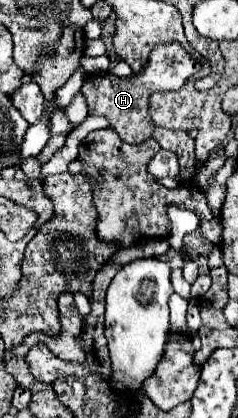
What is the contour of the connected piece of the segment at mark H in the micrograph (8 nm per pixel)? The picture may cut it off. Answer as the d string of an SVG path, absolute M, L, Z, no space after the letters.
M171 42L171 44L157 44L151 54L147 64L143 66L141 72L131 74L129 78L119 78L111 72L99 74L99 94L87 100L89 114L99 114L105 116L111 124L111 128L119 134L119 138L127 144L141 144L153 134L153 120L147 112L147 100L153 92L159 90L179 90L191 76L195 76L203 64L195 60L191 54L183 50L181 44Z

